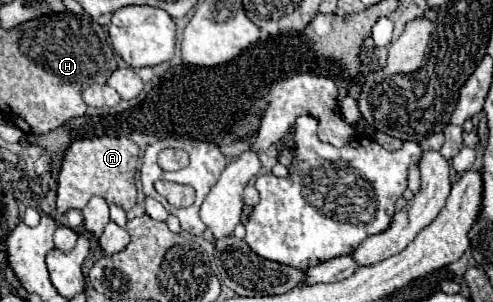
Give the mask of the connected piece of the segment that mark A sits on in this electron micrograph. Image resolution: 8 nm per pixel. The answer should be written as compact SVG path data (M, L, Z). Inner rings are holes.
M91 137L77 139L71 143L63 157L59 187L57 187L57 213L69 209L83 209L93 195L101 195L107 203L121 205L129 211L135 205L135 169L137 169L139 147L127 137Z

